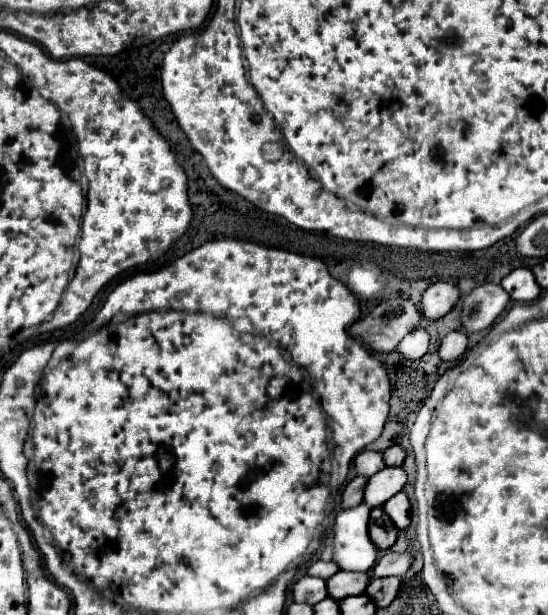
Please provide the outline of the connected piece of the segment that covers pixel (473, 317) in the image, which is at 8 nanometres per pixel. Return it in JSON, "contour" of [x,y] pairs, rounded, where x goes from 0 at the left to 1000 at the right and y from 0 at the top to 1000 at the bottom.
{"contour":[[[881,460],[867,467],[856,480],[841,486],[845,506],[841,506],[841,522],[845,535],[852,541],[889,535],[903,525],[903,519],[922,506],[929,496],[929,480],[914,463],[903,460]]]}

